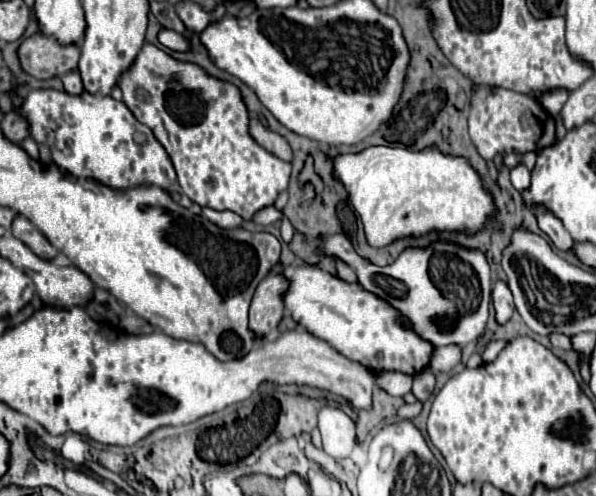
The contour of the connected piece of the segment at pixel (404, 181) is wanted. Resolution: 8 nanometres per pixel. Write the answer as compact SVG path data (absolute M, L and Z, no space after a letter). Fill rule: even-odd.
M372 146L358 154L342 154L334 160L336 176L344 182L350 204L364 222L366 238L370 246L382 248L402 236L420 236L430 230L464 230L476 232L484 226L488 216L494 214L494 204L490 192L482 188L482 180L474 174L472 166L464 158L444 156L436 148L426 148L422 152L410 152L404 146Z

